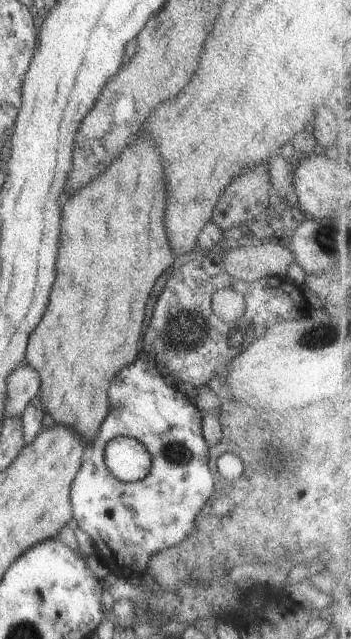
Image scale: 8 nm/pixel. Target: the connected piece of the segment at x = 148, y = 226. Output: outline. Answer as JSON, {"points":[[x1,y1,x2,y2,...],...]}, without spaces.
{"points":[[129,141,128,147,125,147,123,153,112,161,108,169,104,169,104,173,94,177,86,187,76,189,60,206,62,223,60,223,60,247,58,247,58,259,56,259,56,281,52,285,50,301,46,305,46,311,44,311,42,319,38,321,38,325,34,327,30,337,28,337,26,361,28,361,28,365,32,365,36,369,36,373,40,373,40,393,37,396,42,405,43,413,47,413,54,424,64,425,64,427,72,429,76,435,80,435,83,444,86,446,86,451,92,445,92,441,96,439,100,423,108,415,106,391,108,391,108,385,110,385,112,377,116,375,116,371,120,371,122,367,130,365,136,359,136,353,138,353,136,343,140,339,140,329,142,329,142,309,146,307,144,303,150,295,150,289,152,289,154,281,158,279,158,275,172,266,175,260,172,249,169,248,168,241,166,241,164,227,162,227,164,199,166,199,166,195,164,193,164,181,162,181,162,163,160,163,160,155,156,153,154,145,148,143,148,141,138,141,138,143]]}

